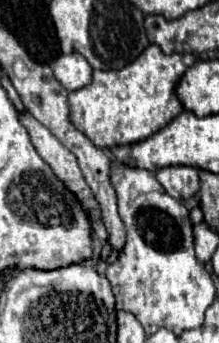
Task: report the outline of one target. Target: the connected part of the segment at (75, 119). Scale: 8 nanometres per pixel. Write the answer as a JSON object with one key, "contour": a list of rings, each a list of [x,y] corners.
{"contour":[[[148,45],[136,61],[122,69],[94,71],[92,83],[70,93],[70,119],[72,123],[98,147],[110,149],[114,145],[128,145],[142,141],[170,123],[184,111],[176,87],[186,69],[198,61],[192,53],[164,55],[158,45]]]}

